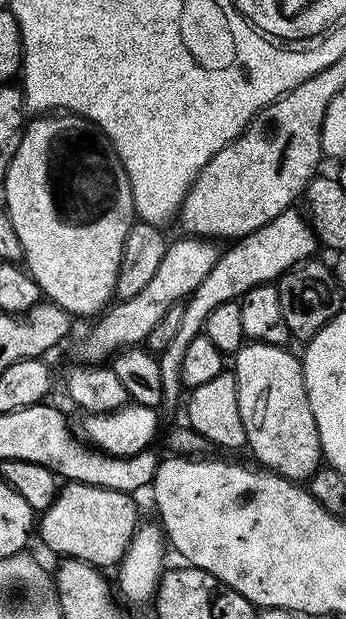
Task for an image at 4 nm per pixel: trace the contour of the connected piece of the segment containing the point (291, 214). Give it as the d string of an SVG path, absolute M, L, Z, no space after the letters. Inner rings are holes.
M294 207L284 210L264 227L231 244L234 246L227 253L225 250L212 267L212 271L204 275L204 283L200 283L200 287L196 287L196 291L190 294L184 305L184 319L180 323L180 328L176 330L176 339L172 339L172 343L168 343L168 347L161 350L157 358L163 383L163 402L170 403L178 396L179 398L183 396L184 351L188 351L188 343L192 343L192 339L203 332L212 307L237 302L249 289L257 285L277 282L278 278L283 277L292 267L296 267L301 261L311 260L317 254L314 252L320 249L320 241L314 236L314 227L301 212L298 214L296 210Z

